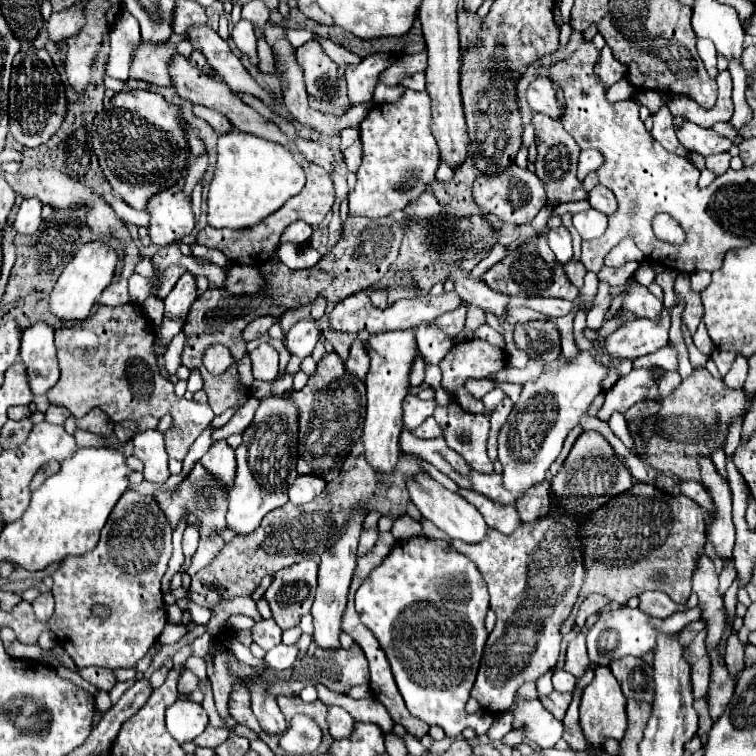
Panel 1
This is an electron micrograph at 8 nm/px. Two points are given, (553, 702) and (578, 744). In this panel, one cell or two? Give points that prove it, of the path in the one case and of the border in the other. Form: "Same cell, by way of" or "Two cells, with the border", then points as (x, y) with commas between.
Two cells, with the border (562, 721), (564, 720), (566, 712), (573, 700), (572, 693)

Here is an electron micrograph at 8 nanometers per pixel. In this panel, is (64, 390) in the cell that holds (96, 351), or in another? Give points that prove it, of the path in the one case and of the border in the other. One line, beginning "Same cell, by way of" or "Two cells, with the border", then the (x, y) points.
Same cell, by way of (90, 378)

